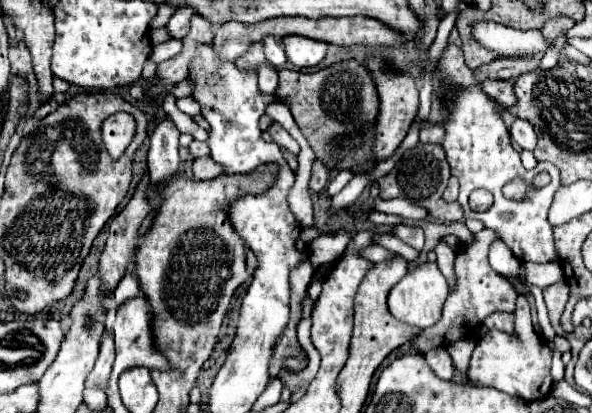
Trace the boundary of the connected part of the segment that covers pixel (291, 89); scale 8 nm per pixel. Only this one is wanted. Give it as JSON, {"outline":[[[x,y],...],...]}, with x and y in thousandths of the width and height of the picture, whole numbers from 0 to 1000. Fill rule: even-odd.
{"outline":[[[579,143],[535,177],[475,167],[471,186],[475,211],[468,215],[468,230],[481,235],[498,298],[522,341],[535,385],[552,409],[566,409],[579,385],[579,346],[600,341],[600,332],[610,332],[613,341],[613,327],[633,303],[640,235],[627,177],[603,143]]]}

